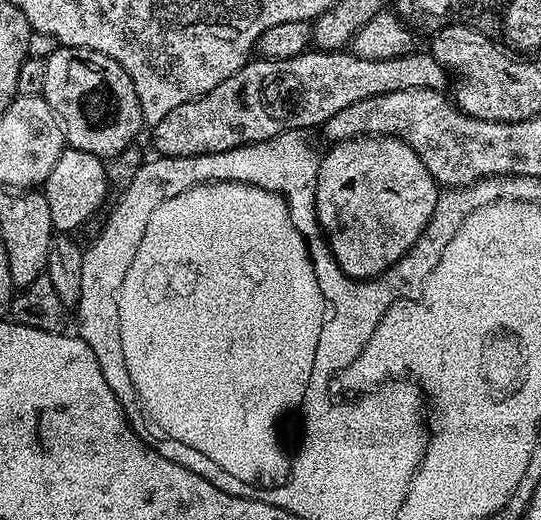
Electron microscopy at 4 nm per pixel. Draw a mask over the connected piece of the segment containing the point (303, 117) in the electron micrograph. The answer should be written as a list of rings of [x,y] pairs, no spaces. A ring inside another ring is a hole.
[[[307,50],[296,58],[283,60],[263,60],[251,58],[246,65],[232,78],[224,78],[220,86],[212,86],[208,94],[196,98],[192,102],[184,102],[176,106],[176,110],[164,114],[160,122],[152,125],[154,132],[150,140],[154,143],[154,152],[159,156],[195,156],[196,154],[220,154],[220,150],[232,150],[236,146],[255,144],[271,140],[284,131],[298,129],[311,130],[324,126],[332,114],[340,114],[344,106],[352,106],[352,102],[360,102],[364,98],[373,98],[384,92],[396,90],[424,90],[425,88],[445,89],[448,84],[446,67],[431,54],[429,50],[413,50],[402,57],[373,60],[362,58],[350,50],[328,52],[325,50]]]

